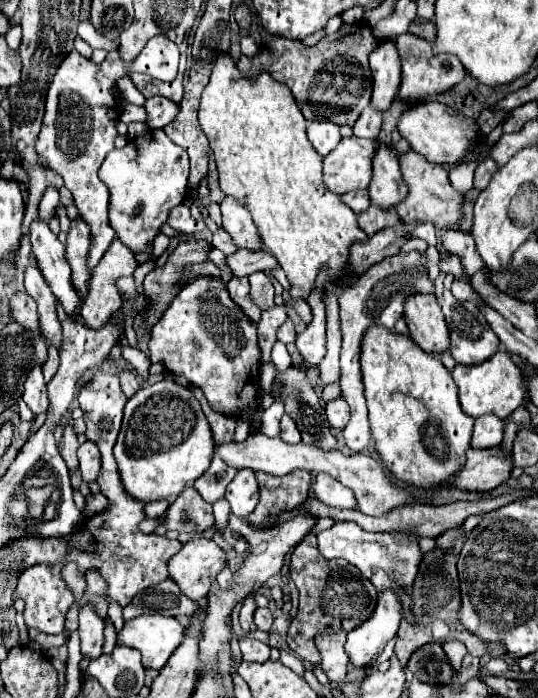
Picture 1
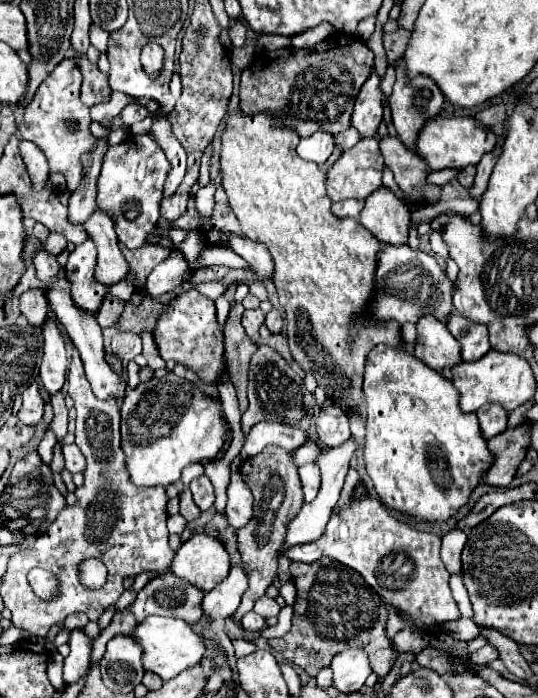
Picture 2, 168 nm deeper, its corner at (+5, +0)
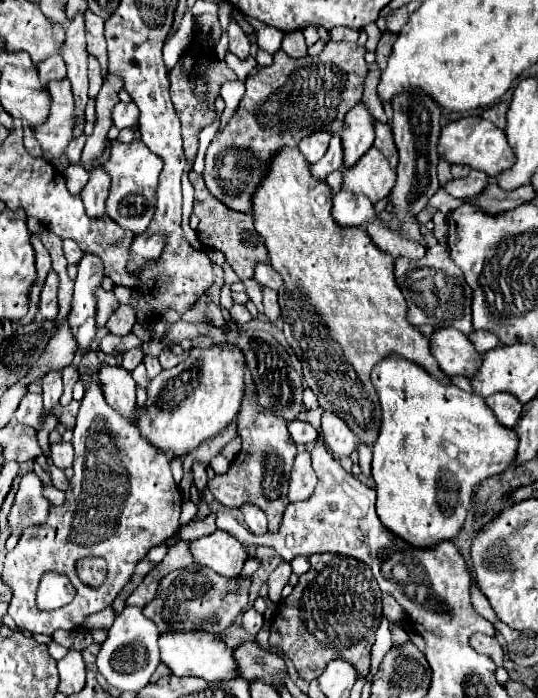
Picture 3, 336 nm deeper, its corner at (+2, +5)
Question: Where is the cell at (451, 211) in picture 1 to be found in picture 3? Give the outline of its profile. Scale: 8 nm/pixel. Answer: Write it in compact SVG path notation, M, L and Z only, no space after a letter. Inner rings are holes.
M375 122L375 146L385 154L385 158L389 158L391 168L397 170L397 164L399 164L399 152L397 152L397 148L395 148L393 132L391 132L391 126L389 126L389 124Z

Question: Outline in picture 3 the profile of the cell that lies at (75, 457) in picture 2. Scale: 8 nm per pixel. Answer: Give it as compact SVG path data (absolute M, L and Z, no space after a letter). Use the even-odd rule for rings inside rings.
M69 442L51 444L51 458L57 468L61 468L61 470L71 468L73 466L73 444L69 444Z

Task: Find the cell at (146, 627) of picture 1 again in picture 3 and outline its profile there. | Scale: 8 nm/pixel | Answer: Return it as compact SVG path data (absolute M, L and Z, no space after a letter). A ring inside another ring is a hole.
M175 630L159 634L159 648L161 648L161 662L171 670L175 676L199 676L207 682L225 680L239 672L233 652L227 644L205 630Z

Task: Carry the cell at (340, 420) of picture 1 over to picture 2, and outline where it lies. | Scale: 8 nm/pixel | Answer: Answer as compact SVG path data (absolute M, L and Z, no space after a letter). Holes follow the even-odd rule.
M334 405L322 407L316 417L316 433L320 443L324 443L326 447L340 447L350 439L348 415Z

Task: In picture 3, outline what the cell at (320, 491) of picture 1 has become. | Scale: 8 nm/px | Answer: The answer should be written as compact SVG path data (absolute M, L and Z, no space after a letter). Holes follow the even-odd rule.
M299 452L293 464L293 474L291 474L291 484L289 484L289 500L291 502L301 502L307 500L317 484L315 470L311 466L311 456L307 452Z

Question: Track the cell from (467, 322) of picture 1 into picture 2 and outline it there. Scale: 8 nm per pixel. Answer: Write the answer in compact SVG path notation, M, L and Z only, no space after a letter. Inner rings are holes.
M452 313L448 321L448 329L454 335L454 339L460 341L462 345L462 359L464 361L474 361L480 359L490 351L490 341L488 341L488 329L480 323L472 323L464 319L458 313Z

